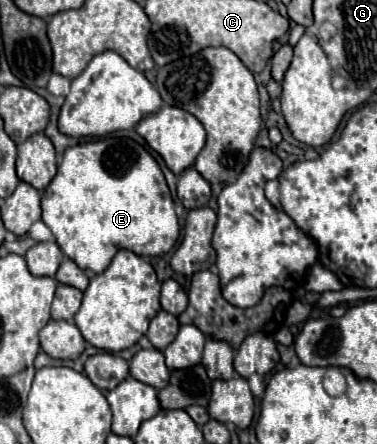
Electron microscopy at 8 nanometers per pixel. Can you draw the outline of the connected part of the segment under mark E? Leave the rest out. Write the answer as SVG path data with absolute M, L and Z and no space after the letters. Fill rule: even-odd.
M118 135L80 143L64 151L64 159L58 165L56 177L42 193L42 221L54 233L54 239L62 251L80 269L96 275L104 273L120 249L128 249L140 257L158 257L172 251L180 235L174 201L156 159L136 141Z

